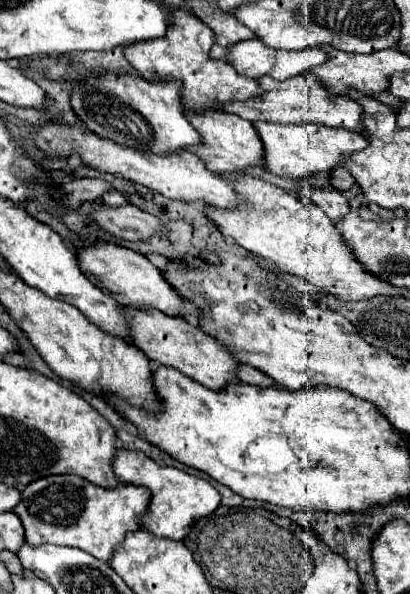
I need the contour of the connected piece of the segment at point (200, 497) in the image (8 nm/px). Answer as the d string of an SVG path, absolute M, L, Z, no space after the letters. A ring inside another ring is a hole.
M118 449L112 461L112 469L122 483L144 485L150 489L152 493L150 509L140 517L140 523L142 527L146 527L158 537L170 537L176 541L184 541L192 525L196 523L196 519L210 515L220 505L220 495L208 481L194 477L176 467L162 467L156 461L152 461L148 455L144 455L142 451Z

